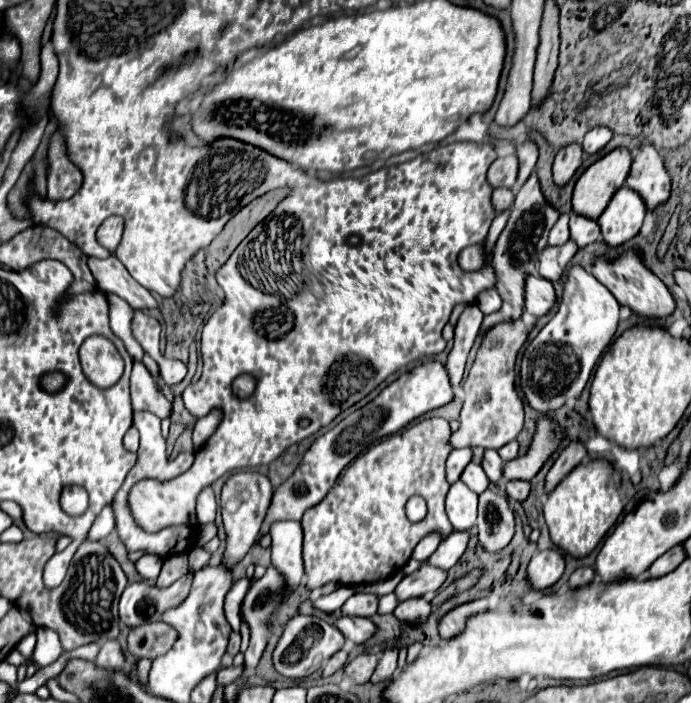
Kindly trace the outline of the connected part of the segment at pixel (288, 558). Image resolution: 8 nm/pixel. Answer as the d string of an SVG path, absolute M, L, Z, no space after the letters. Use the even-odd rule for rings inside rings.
M274 522L272 530L272 564L286 578L288 592L292 592L302 574L302 526L300 522Z

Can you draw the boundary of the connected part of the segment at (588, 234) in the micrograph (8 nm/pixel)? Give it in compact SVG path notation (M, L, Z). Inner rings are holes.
M572 212L572 214L570 214L570 238L574 238L574 242L576 242L580 248L596 242L596 240L600 238L598 222Z

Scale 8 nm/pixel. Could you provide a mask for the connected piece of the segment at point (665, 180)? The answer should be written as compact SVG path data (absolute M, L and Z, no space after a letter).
M642 144L630 174L626 178L626 186L636 190L648 208L654 208L668 200L670 196L670 176L664 168L664 160L654 144Z

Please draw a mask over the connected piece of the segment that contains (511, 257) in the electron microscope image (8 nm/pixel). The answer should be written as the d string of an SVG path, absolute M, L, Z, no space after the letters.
M532 172L530 178L526 180L526 184L518 190L510 220L494 246L494 260L492 262L494 262L494 270L498 276L496 290L500 292L504 304L498 312L484 316L482 332L486 332L488 328L492 328L498 322L506 322L510 318L520 318L520 314L524 312L524 278L526 278L526 274L536 274L538 256L546 248L548 232L554 226L554 222L558 220L558 216L560 216L560 212L550 208L550 204L546 204L546 198L542 196L542 190L538 184L538 176L534 176L534 172Z

